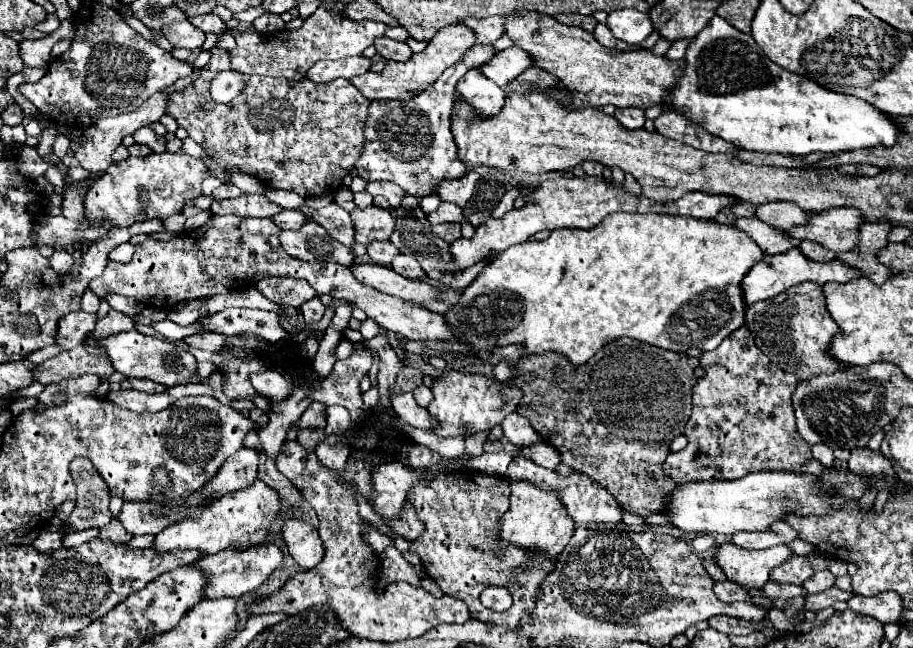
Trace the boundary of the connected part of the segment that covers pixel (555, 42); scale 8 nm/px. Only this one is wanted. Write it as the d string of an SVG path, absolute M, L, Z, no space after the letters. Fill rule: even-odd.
M516 11L506 17L504 33L514 41L516 47L526 51L534 61L534 67L544 69L554 75L558 83L554 89L560 89L560 105L566 109L584 109L584 107L604 107L608 103L616 107L652 107L662 103L662 95L674 87L674 79L682 75L682 61L668 61L664 57L656 57L652 51L614 51L596 43L594 35L584 31L582 27L572 27L558 23L554 17L534 11Z

